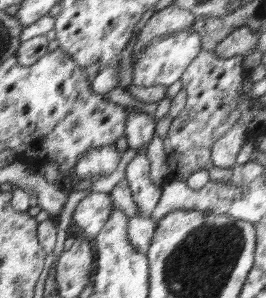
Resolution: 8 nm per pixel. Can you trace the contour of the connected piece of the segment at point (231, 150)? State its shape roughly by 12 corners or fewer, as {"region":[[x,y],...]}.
{"region":[[240,122],[215,141],[212,164],[234,167],[246,141]]}

